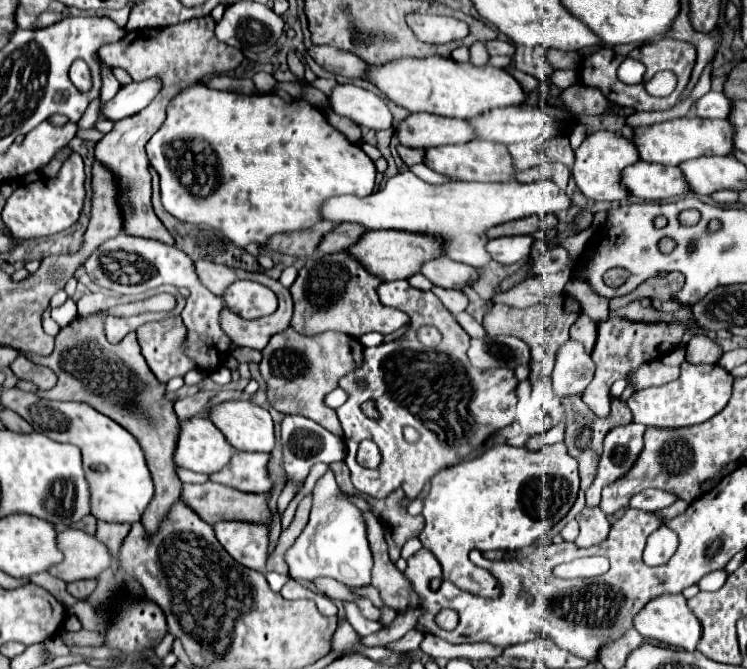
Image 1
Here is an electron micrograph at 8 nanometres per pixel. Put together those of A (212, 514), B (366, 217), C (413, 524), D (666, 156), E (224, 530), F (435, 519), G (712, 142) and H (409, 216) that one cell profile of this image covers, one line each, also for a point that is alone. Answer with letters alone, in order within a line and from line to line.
A
B H
C
D G
E
F

